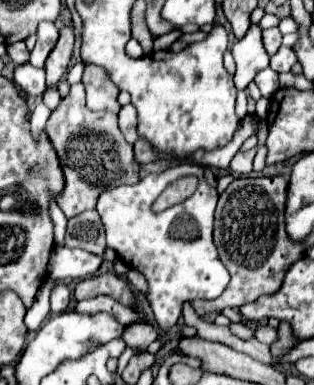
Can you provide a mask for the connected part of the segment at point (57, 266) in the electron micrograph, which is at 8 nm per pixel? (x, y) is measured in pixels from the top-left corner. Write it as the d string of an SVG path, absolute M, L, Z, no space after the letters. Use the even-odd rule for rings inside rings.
M55 246L51 258L49 258L49 276L55 280L83 280L95 276L95 272L101 268L103 258L93 256L85 250L71 250L63 246Z

